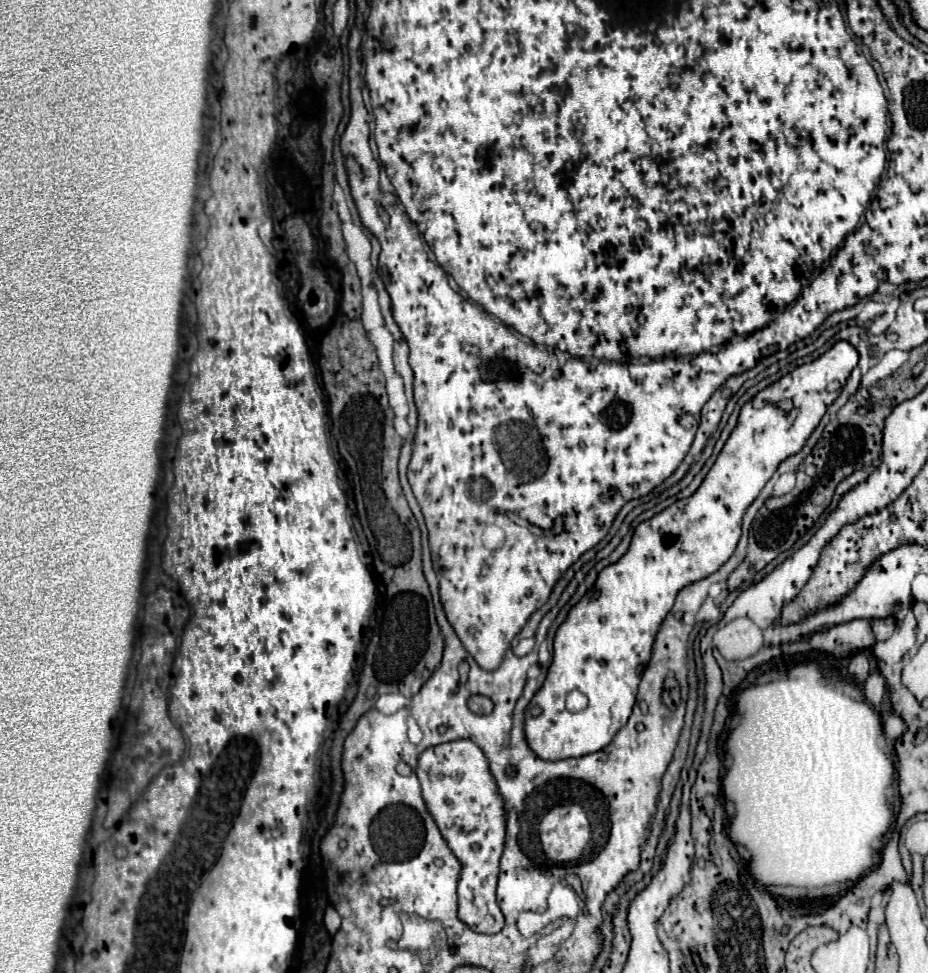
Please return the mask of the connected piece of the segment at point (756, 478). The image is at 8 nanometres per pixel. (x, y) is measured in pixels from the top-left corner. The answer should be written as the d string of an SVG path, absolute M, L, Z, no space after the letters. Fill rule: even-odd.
M838 341L832 349L828 349L812 363L796 367L792 373L760 391L740 409L738 425L730 433L724 449L720 451L716 463L704 477L698 491L688 499L672 503L652 519L642 521L632 535L632 543L626 555L598 573L594 587L570 609L566 621L556 631L552 665L548 669L546 681L532 697L532 703L540 709L540 713L532 715L530 711L526 711L524 733L530 749L536 755L546 761L590 755L604 749L612 741L616 731L624 727L632 713L636 689L648 665L656 631L664 617L670 613L676 593L682 587L716 573L732 557L740 541L740 525L746 509L760 495L762 487L778 469L778 465L784 459L796 455L806 445L808 437L824 417L828 405L838 397L838 391L830 391L830 387L842 387L856 365L858 351L850 343ZM574 689L582 691L588 697L588 707L580 713L570 713L566 709L566 697Z

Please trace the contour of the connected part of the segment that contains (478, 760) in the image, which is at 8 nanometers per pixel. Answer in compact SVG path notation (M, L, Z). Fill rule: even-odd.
M468 739L428 747L418 757L416 777L422 785L422 797L428 811L448 841L448 847L464 865L458 883L460 921L486 935L498 933L504 927L504 915L496 905L496 881L504 849L506 811L482 749Z

